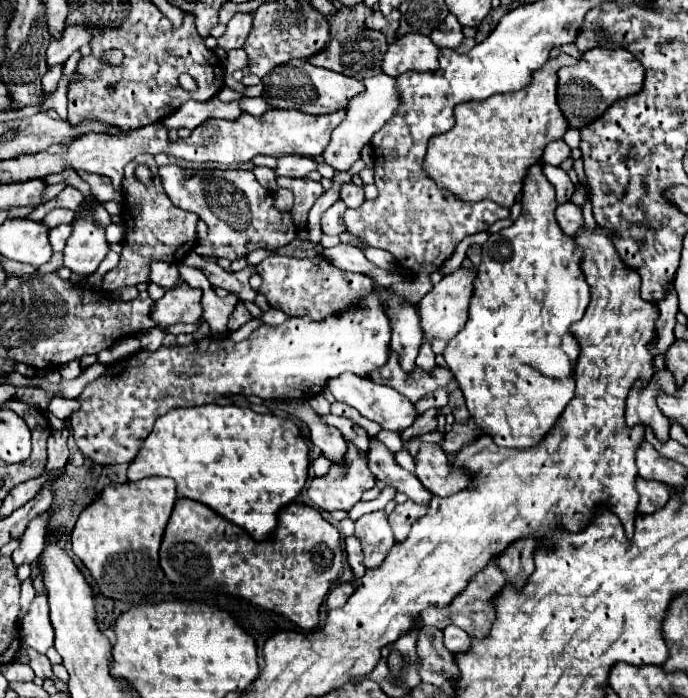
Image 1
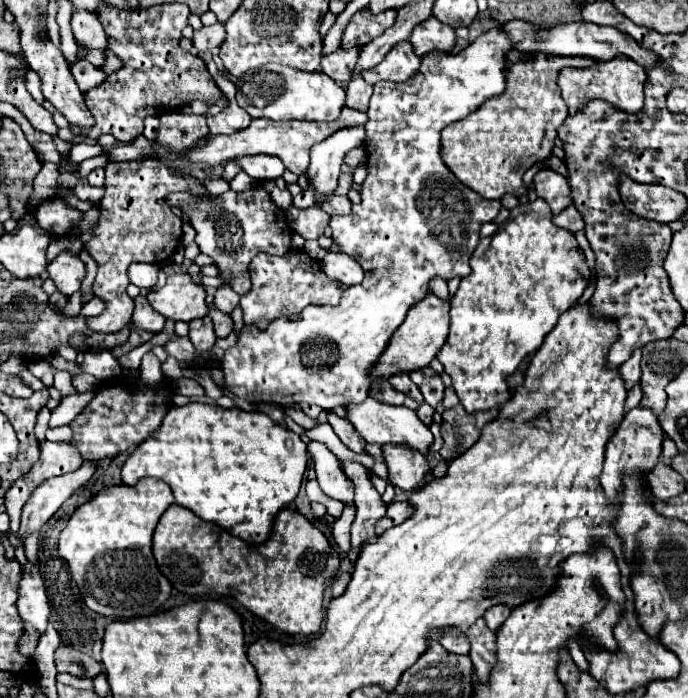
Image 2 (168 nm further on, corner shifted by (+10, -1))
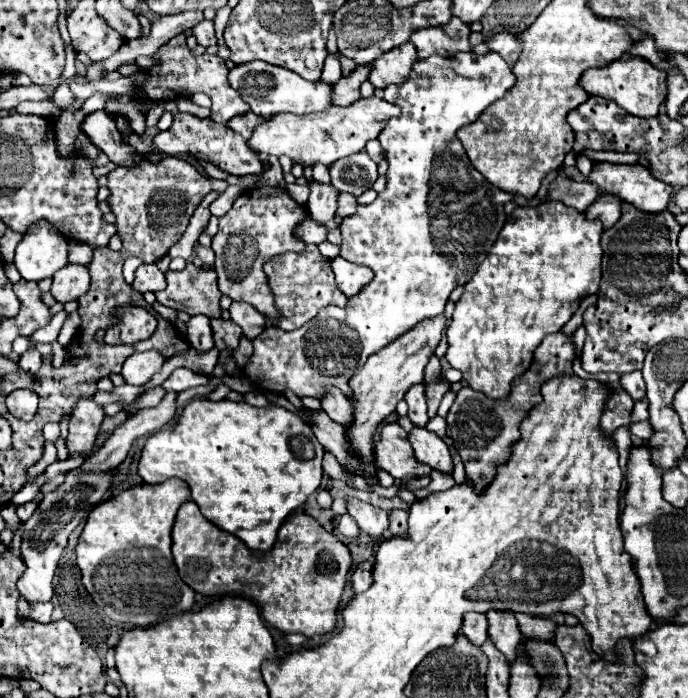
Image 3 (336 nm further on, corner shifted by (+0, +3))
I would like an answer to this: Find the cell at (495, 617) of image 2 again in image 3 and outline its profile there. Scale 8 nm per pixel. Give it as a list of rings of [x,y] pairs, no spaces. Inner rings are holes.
[[[490,610],[486,614],[488,618],[488,636],[492,638],[492,642],[496,644],[496,648],[500,648],[500,652],[504,652],[504,656],[508,656],[508,662],[514,660],[516,656],[516,646],[520,642],[520,630],[518,630],[518,622],[514,618],[512,610]]]

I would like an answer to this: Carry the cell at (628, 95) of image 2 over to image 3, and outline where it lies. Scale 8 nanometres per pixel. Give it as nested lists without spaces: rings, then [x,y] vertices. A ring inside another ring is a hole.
[[[628,56],[628,58],[618,58],[616,62],[604,68],[588,68],[580,78],[580,86],[592,96],[602,96],[606,100],[616,102],[628,114],[640,118],[652,118],[658,114],[658,106],[666,98],[666,72],[652,68],[648,60],[640,60],[638,56]]]

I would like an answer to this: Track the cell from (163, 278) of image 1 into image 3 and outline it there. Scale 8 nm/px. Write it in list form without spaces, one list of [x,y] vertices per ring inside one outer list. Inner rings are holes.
[[[142,264],[136,270],[136,278],[134,278],[132,286],[138,292],[156,292],[156,290],[166,288],[166,280],[164,280],[164,274],[158,270],[156,264]]]

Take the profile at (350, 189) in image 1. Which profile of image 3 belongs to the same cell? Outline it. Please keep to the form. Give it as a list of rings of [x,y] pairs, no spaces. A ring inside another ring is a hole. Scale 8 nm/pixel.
[[[342,194],[340,196],[340,204],[338,204],[338,216],[340,218],[344,218],[344,216],[350,216],[352,212],[356,212],[356,208],[358,208],[358,202],[356,202],[356,196],[352,196],[352,194]]]

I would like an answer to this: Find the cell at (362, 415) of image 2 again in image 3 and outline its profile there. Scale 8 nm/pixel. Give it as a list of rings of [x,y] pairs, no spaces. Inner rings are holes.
[[[414,426],[410,432],[408,432],[408,442],[412,444],[414,448],[414,454],[416,454],[416,460],[428,464],[430,468],[436,468],[440,472],[452,472],[452,456],[450,456],[450,450],[448,446],[444,444],[444,440],[426,430],[426,428],[420,428],[420,426]]]

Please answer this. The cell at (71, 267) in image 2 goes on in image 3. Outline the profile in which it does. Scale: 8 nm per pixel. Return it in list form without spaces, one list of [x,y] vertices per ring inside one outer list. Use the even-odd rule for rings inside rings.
[[[66,264],[64,268],[60,268],[60,272],[56,272],[50,292],[58,302],[66,304],[70,300],[78,300],[80,296],[84,296],[88,288],[90,288],[88,268],[82,264]]]

